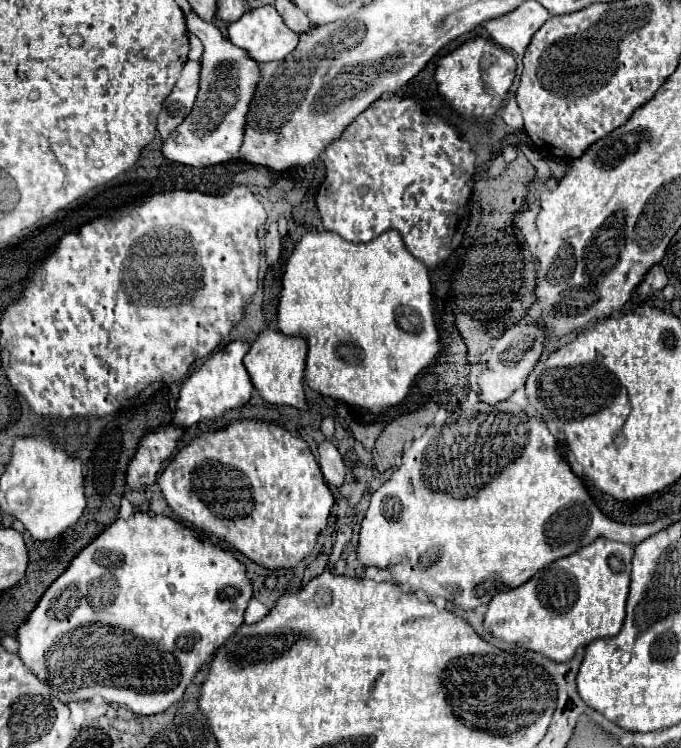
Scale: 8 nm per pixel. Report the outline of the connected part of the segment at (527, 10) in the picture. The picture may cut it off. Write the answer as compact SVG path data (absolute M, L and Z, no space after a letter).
M526 1L516 11L500 19L492 19L492 23L484 23L484 27L502 49L522 55L532 35L548 19L550 19L550 13L546 7L542 7L536 1Z

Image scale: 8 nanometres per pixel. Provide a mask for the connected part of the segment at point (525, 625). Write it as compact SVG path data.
M596 539L516 589L498 593L486 609L484 631L518 643L556 663L568 661L578 647L600 637L614 637L624 621L624 605L630 585L632 545Z

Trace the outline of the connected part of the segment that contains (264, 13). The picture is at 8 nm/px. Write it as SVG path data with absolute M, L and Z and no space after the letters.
M266 5L260 9L252 9L248 13L244 13L238 21L228 25L228 39L236 45L248 51L248 55L256 61L276 61L276 59L284 59L290 51L294 51L294 47L298 45L298 35L294 31L288 29L288 25L284 23L284 19L280 17L280 13L276 11L274 5Z

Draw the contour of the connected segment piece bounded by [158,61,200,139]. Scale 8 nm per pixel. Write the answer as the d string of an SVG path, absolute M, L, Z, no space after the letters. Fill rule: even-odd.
M198 61L184 63L182 77L178 79L174 91L164 101L162 113L158 115L158 131L160 131L162 139L168 139L172 129L176 129L190 113L192 103L194 103L196 93L198 93L198 73L200 73Z

